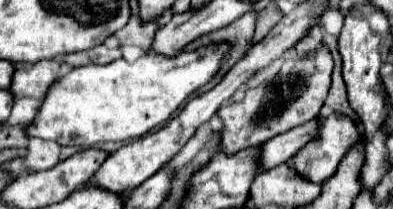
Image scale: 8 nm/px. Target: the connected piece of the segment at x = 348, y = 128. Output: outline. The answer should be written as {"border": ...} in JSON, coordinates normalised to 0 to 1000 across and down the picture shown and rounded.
{"border":[[[845,541],[835,560],[809,550],[809,656],[794,665],[789,684],[779,684],[743,761],[733,761],[733,799],[794,876],[824,876],[830,856],[840,856],[850,837],[850,818],[855,818],[865,761],[880,742],[880,722],[891,703],[901,703],[911,675],[916,675],[916,627],[896,569],[885,569],[875,550],[855,550],[855,541]]]}

